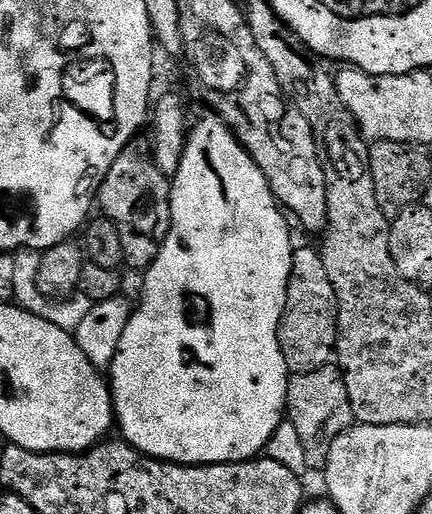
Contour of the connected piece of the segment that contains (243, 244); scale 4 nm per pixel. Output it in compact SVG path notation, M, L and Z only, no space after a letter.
M208 115L194 128L192 125L188 129L179 170L171 178L169 232L161 244L155 262L149 265L144 273L146 276L145 285L141 288L141 301L132 309L127 330L123 330L123 339L119 341L119 350L115 354L111 369L115 424L118 429L121 427L120 435L125 443L137 448L145 456L153 456L156 460L169 460L173 464L242 464L245 460L260 457L268 449L271 434L275 434L275 430L287 416L285 403L291 373L279 346L279 326L287 302L287 286L295 247L293 236L289 233L290 221L277 199L273 197L263 170L255 166L251 154L237 140L237 135L221 121L220 116Z

